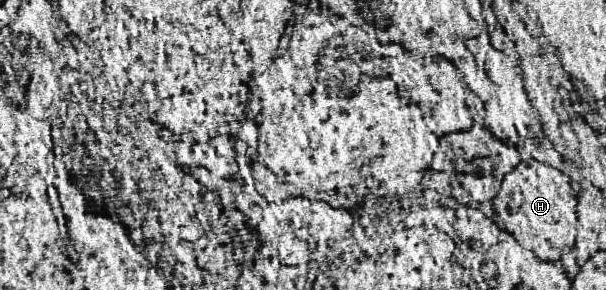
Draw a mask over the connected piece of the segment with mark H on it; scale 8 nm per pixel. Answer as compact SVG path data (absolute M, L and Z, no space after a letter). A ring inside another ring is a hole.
M535 158L521 162L503 180L499 196L493 200L495 212L507 230L525 250L539 260L557 262L577 244L577 202L579 190L561 170L547 166Z

